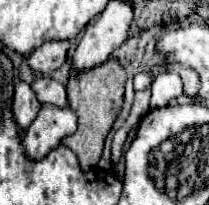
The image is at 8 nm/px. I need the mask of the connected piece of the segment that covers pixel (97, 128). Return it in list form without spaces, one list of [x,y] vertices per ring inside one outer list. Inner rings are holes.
[[[109,58],[105,64],[99,64],[87,72],[79,72],[77,76],[69,78],[69,82],[67,82],[69,104],[77,112],[79,124],[77,124],[75,134],[63,138],[63,144],[77,154],[83,172],[95,168],[101,158],[105,136],[109,134],[109,130],[123,106],[125,82],[127,82],[127,72],[125,72],[125,66],[117,58]]]

